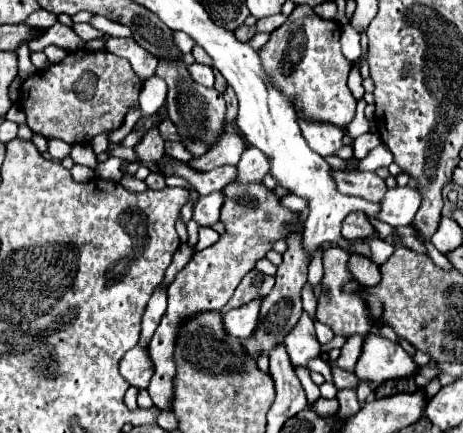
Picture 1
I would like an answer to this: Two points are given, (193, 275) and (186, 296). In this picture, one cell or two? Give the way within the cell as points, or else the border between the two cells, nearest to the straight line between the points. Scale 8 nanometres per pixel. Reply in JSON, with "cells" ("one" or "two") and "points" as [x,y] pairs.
{"cells":"one","points":[[191,286]]}

